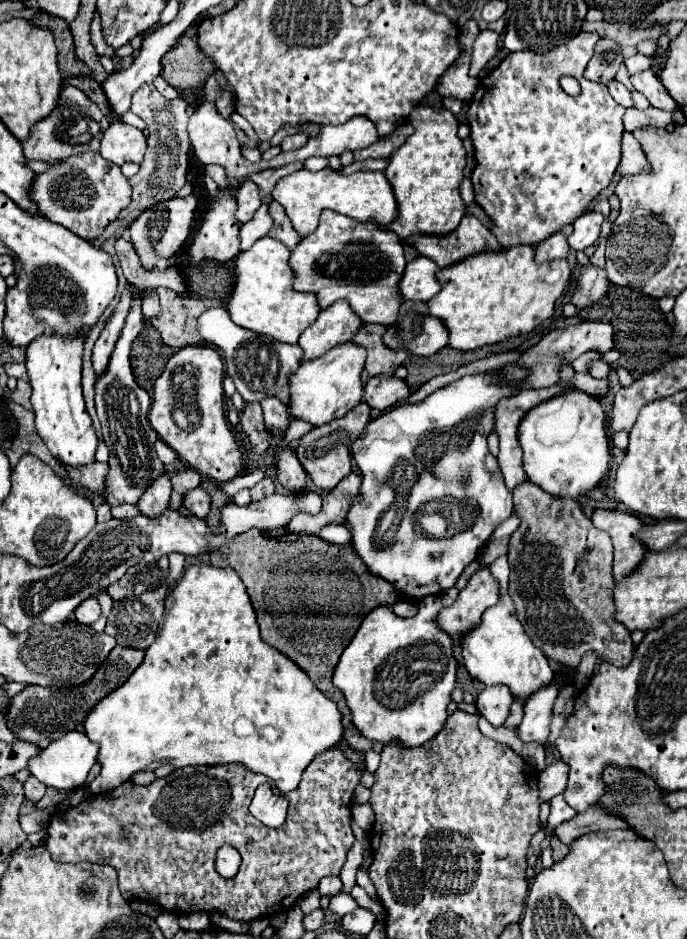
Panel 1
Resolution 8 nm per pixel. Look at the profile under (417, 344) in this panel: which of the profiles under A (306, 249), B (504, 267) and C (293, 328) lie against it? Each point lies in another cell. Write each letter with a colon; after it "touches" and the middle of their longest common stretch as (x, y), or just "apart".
A: touches (397, 315)
B: touches (441, 319)
C: apart

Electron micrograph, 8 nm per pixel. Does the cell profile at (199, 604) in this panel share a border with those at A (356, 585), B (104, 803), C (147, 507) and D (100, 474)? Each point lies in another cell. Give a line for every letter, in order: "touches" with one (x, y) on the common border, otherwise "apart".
A: touches (278, 649)
B: touches (221, 764)
C: apart
D: apart

